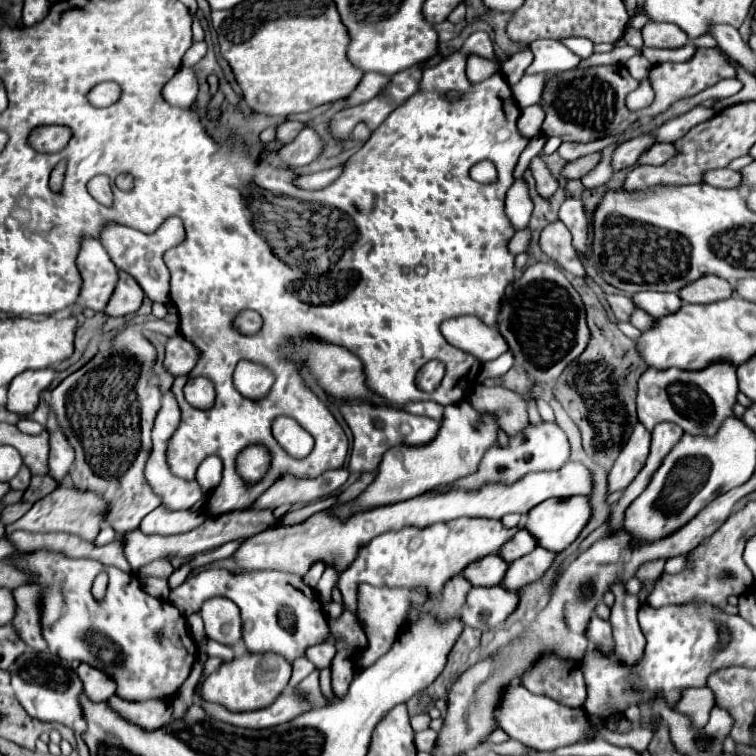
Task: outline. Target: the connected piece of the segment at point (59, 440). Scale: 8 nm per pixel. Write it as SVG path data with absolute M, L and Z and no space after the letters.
M61 429L49 431L49 445L51 445L51 451L49 451L49 475L55 481L61 483L69 475L75 453L73 453L73 447L69 445L69 441L65 439L65 433Z

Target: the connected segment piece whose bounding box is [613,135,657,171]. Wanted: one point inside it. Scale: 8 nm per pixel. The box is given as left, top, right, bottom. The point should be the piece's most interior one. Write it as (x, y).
(627, 154)

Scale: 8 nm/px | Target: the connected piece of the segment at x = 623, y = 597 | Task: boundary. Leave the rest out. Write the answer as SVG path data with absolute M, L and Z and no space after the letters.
M613 583L611 591L615 595L615 603L611 607L611 625L613 625L613 641L615 655L625 665L633 665L641 661L645 637L637 623L639 597L627 593L625 583Z

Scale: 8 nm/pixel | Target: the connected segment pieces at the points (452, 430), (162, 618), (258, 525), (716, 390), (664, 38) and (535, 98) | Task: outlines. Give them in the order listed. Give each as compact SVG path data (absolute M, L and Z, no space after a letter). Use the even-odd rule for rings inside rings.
M469 403L449 405L445 407L441 431L429 447L393 447L393 451L387 451L375 481L365 493L345 505L353 507L353 503L357 503L357 507L377 507L377 503L397 503L397 499L411 499L413 495L421 495L421 491L455 483L479 469L485 451L497 445L497 435L497 415L479 413Z
M37 549L29 553L13 551L7 559L13 561L13 567L17 571L23 573L29 571L27 573L29 585L41 587L41 597L39 597L41 633L53 655L61 655L61 659L69 659L69 661L79 659L81 663L89 663L105 671L107 675L113 675L113 679L117 679L117 695L125 699L151 699L151 697L171 699L181 687L181 683L189 677L191 667L197 659L197 645L189 635L185 617L169 601L153 599L151 595L141 591L141 585L135 575L123 573L117 567L103 567L97 561L69 559L63 553L55 553L47 549ZM101 571L109 573L109 587L107 587L107 597L99 603L91 597L91 585Z
M247 509L247 511L233 511L227 515L219 515L219 517L207 517L197 529L193 529L189 533L181 533L181 535L155 535L155 533L145 535L143 531L133 529L133 531L125 531L121 535L123 537L123 553L125 553L125 559L129 561L133 573L137 573L143 565L147 565L153 559L159 559L159 557L167 557L167 559L193 557L197 553L217 549L227 541L233 541L239 537L253 537L259 531L267 531L275 525L275 521L277 519L273 517L271 509Z
M715 363L701 371L683 369L653 369L647 367L639 377L637 417L651 431L657 423L677 423L689 435L715 437L721 423L733 417L733 405L737 403L737 369L733 365Z
M647 23L643 27L643 39L647 47L683 47L687 43L687 33L673 23Z
M523 75L523 79L511 87L517 105L523 109L523 101L539 103L543 85L545 85L545 79L533 79L533 75Z

